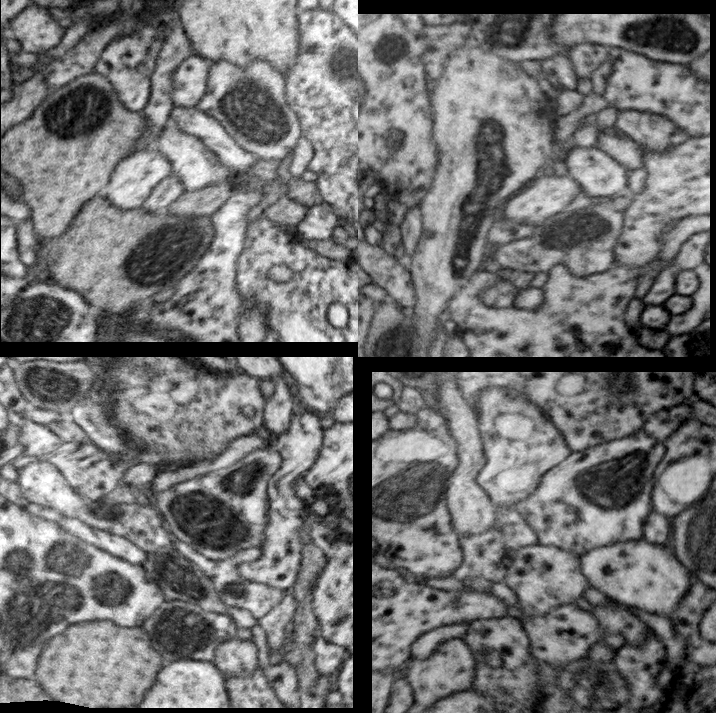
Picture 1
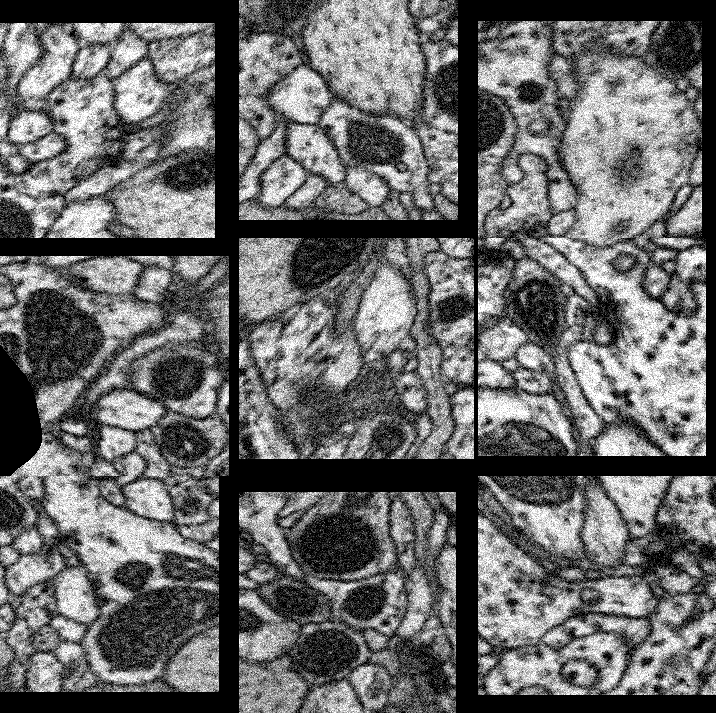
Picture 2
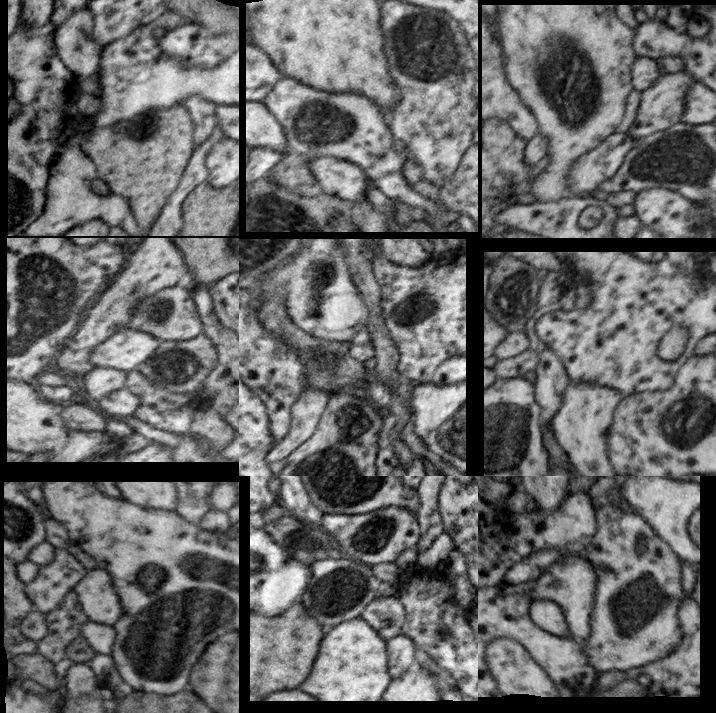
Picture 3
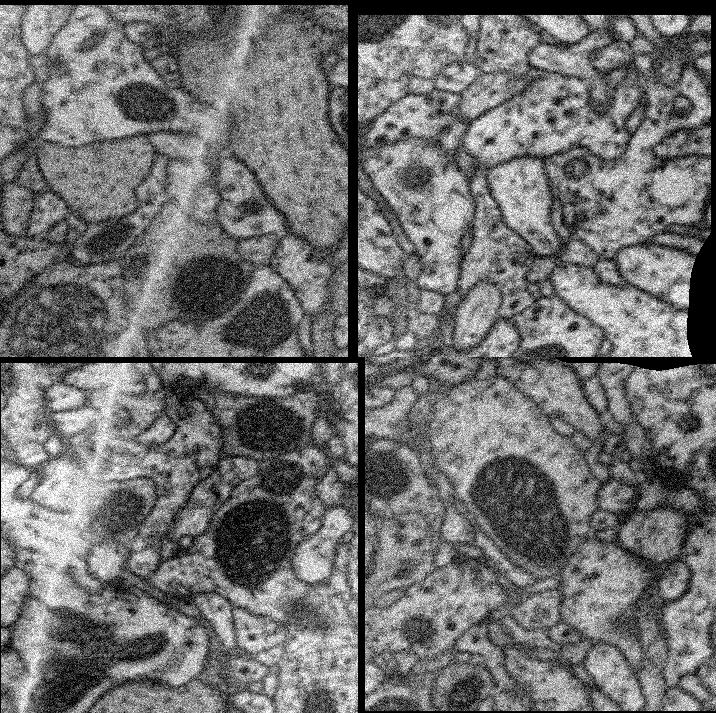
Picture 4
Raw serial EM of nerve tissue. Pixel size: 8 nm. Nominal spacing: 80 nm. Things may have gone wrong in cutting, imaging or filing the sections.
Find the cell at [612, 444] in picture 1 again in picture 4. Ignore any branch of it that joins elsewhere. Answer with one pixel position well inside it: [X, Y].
[622, 203]

